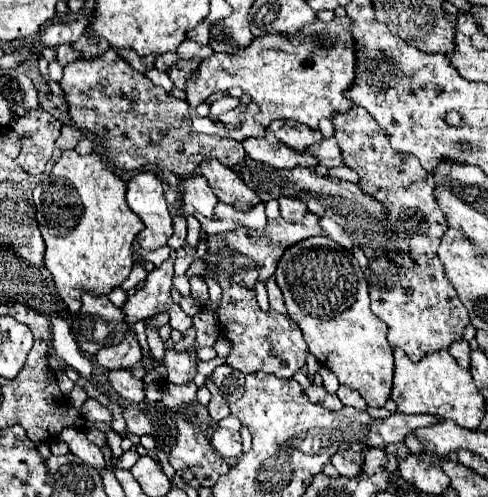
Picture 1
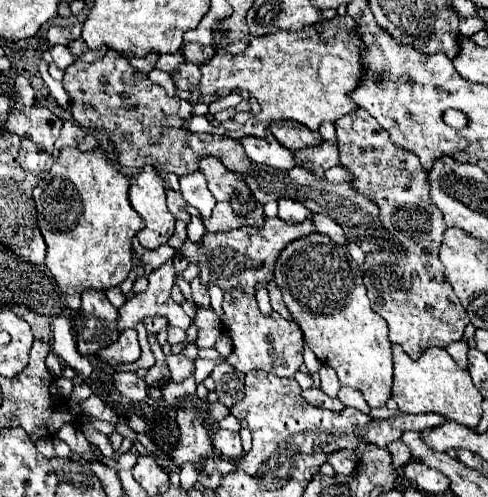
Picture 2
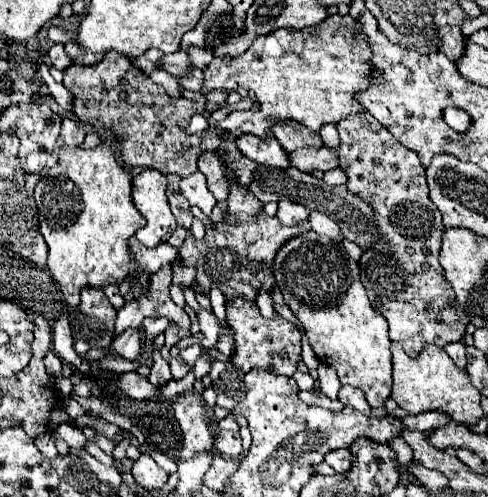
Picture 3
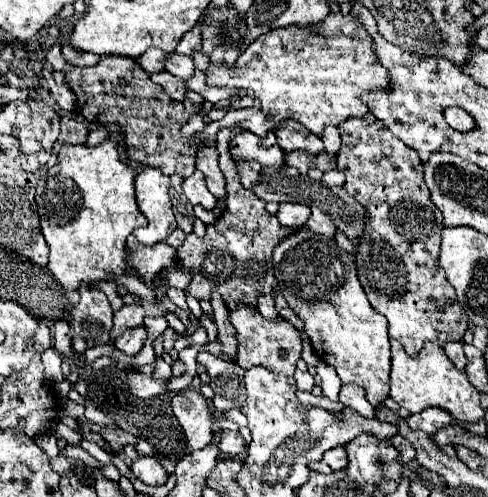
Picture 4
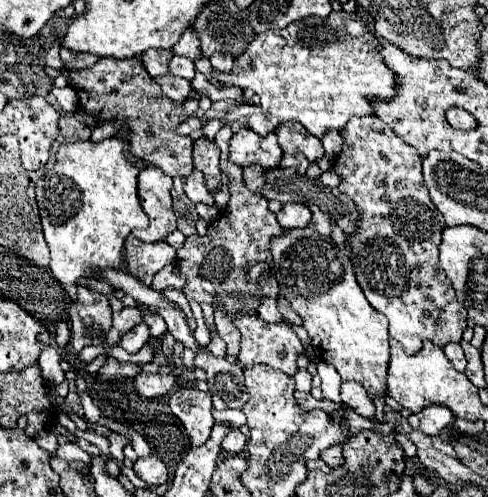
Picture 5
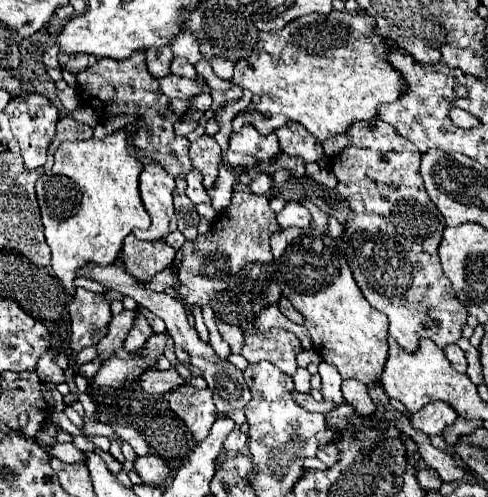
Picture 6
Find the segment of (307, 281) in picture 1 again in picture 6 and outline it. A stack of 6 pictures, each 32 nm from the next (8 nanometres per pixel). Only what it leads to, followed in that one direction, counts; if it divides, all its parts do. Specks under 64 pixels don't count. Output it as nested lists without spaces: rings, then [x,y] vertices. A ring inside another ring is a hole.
[[[286,228],[278,234],[272,234],[270,238],[272,256],[274,256],[274,268],[276,268],[276,280],[280,284],[282,296],[286,296],[292,306],[304,316],[304,326],[308,328],[308,334],[314,342],[316,354],[322,356],[324,362],[334,364],[344,380],[354,378],[360,380],[366,386],[382,386],[380,376],[384,372],[384,364],[388,358],[388,318],[382,312],[376,312],[360,292],[350,264],[340,256],[338,244],[326,236],[316,232],[314,228]]]

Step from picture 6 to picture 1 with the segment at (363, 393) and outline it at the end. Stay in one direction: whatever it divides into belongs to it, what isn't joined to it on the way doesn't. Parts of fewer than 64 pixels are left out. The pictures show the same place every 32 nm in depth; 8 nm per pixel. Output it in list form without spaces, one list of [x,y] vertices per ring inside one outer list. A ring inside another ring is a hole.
[[[340,386],[338,392],[336,392],[336,396],[342,400],[344,406],[354,406],[354,408],[358,408],[358,410],[366,410],[366,408],[368,408],[366,402],[364,402],[364,398],[362,398],[356,390],[352,390],[352,388],[348,388],[348,386]]]

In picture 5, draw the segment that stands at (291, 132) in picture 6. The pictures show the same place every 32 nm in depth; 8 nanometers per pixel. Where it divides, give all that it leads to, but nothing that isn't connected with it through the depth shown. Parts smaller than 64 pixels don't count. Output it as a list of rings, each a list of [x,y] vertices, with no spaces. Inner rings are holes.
[[[296,122],[282,124],[282,126],[276,130],[276,136],[278,136],[280,148],[282,148],[286,154],[302,152],[310,162],[314,162],[314,160],[318,160],[320,156],[324,156],[322,142],[320,142],[316,136],[312,136],[302,124],[296,124]]]

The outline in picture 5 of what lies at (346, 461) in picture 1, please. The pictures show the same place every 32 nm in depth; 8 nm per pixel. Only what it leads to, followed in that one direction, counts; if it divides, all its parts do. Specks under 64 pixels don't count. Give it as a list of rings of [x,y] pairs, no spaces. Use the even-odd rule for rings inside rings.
[[[332,446],[328,450],[324,450],[320,454],[320,458],[330,466],[330,468],[338,468],[340,464],[344,464],[344,456],[342,456],[342,446]]]

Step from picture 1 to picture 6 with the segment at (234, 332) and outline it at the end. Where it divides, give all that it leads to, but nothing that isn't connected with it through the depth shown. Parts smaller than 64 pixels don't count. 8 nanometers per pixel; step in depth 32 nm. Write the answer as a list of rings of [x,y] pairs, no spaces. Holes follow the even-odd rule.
[[[256,318],[240,320],[238,326],[244,332],[242,356],[246,358],[248,364],[258,364],[266,360],[284,374],[294,376],[296,356],[302,352],[302,346],[292,332],[284,328],[272,328],[268,332],[262,332],[258,330]]]

